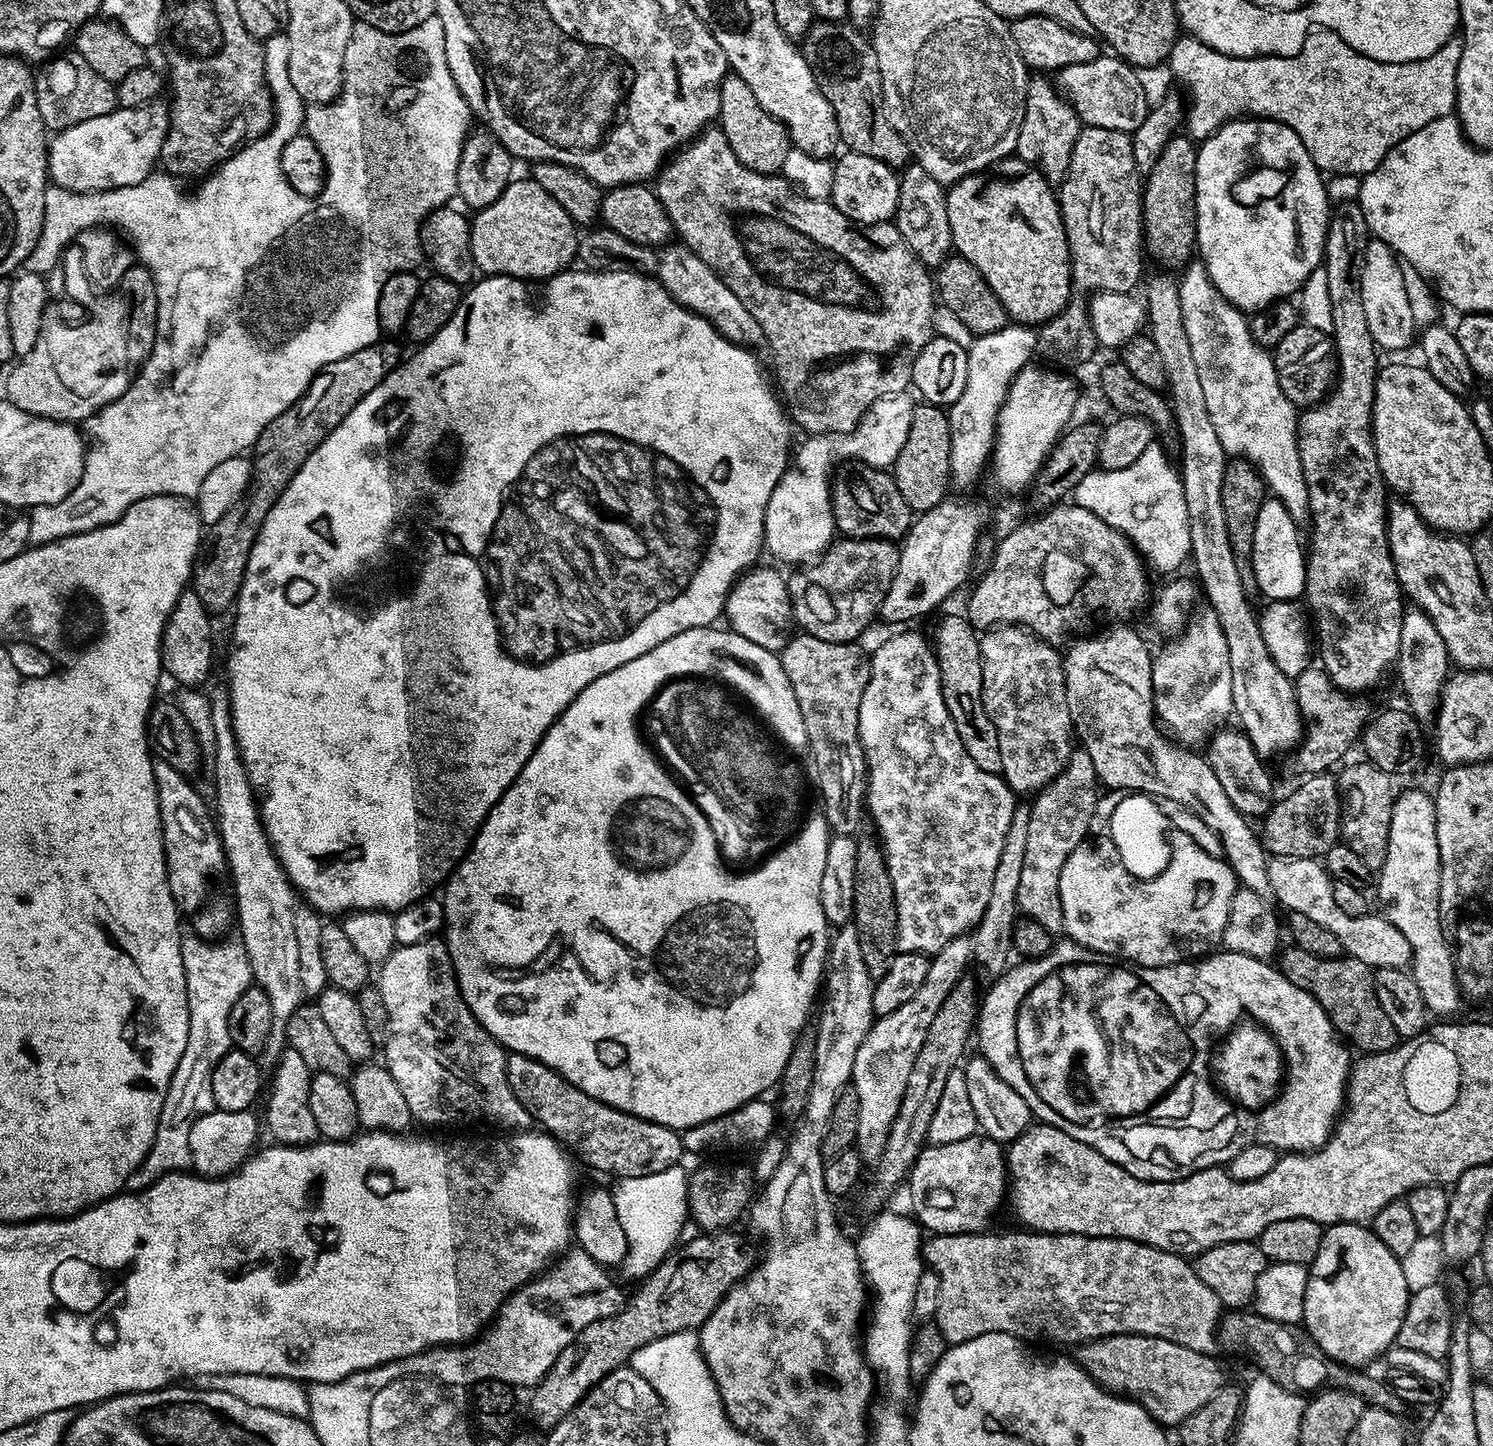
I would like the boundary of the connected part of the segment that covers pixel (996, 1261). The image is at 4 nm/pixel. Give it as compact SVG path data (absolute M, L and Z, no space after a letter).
M1019 1231L933 1235L932 1241L923 1245L923 1259L940 1277L940 1301L934 1323L949 1345L995 1332L1021 1336L1028 1342L1048 1339L1071 1346L1099 1340L1101 1336L1143 1334L1178 1342L1190 1350L1209 1354L1217 1351L1220 1299L1198 1278L1195 1267L1185 1257L1117 1236Z

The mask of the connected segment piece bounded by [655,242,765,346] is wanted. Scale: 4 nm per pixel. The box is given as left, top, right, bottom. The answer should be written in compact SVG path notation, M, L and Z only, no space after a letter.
M669 242L659 249L658 255L660 261L655 275L662 287L677 302L686 306L691 312L706 317L734 344L756 346L752 344L765 343L764 331L762 326L758 326L758 322L754 322L754 314L750 314L750 310L746 310L746 306L738 302L738 294L734 294L734 290L730 290L730 286L726 286L726 282L722 282L722 278L718 278L718 274L710 270L710 266L706 266L706 262L698 258L698 254L694 254L694 250L687 248L683 242Z

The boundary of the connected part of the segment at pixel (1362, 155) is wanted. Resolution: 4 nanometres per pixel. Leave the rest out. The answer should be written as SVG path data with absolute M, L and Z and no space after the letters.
M1313 30L1304 39L1302 50L1298 50L1298 54L1294 54L1293 56L1251 56L1250 58L1242 58L1241 56L1227 56L1226 54L1222 54L1218 50L1206 46L1198 38L1184 34L1174 42L1174 46L1170 50L1166 63L1172 68L1175 79L1179 83L1184 83L1184 88L1188 91L1186 132L1193 140L1203 142L1212 133L1217 132L1220 127L1227 124L1229 120L1235 120L1237 118L1276 120L1279 124L1290 126L1290 130L1294 130L1294 134L1298 134L1298 138L1302 138L1302 146L1306 146L1310 158L1315 162L1321 173L1329 174L1328 172L1337 172L1340 176L1363 178L1369 172L1374 171L1384 161L1386 154L1395 144L1402 142L1406 138L1410 138L1410 134L1414 134L1414 130L1422 130L1422 126L1426 126L1426 122L1434 122L1443 116L1453 115L1456 107L1458 62L1462 62L1463 49L1463 43L1459 39L1453 38L1446 42L1446 46L1442 46L1442 50L1434 50L1434 54L1430 54L1430 58L1422 58L1414 62L1378 62L1374 58L1366 58L1366 54L1358 54L1358 50L1354 50L1342 38L1338 38L1338 34L1327 30Z

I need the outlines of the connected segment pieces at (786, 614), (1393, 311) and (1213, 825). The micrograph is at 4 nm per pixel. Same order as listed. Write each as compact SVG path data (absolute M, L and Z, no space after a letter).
M753 567L733 583L725 604L724 616L731 631L742 634L763 649L774 653L783 651L794 628L792 603L789 598L787 579L772 568Z
M1369 239L1362 266L1362 307L1366 310L1366 326L1370 326L1370 334L1377 349L1384 351L1385 348L1388 352L1406 347L1411 340L1413 343L1418 332L1400 263L1396 253L1386 242Z
M1112 628L1101 636L1088 636L1085 640L1070 645L1068 653L1065 651L1062 659L1066 702L1070 706L1072 726L1079 743L1080 740L1084 743L1081 744L1082 751L1090 758L1092 772L1097 781L1108 790L1125 788L1122 790L1128 794L1147 793L1160 800L1172 799L1182 807L1188 808L1221 840L1223 859L1232 867L1237 881L1256 894L1271 897L1270 878L1267 877L1270 857L1260 842L1257 829L1252 829L1246 817L1230 802L1230 798L1226 798L1226 790L1222 790L1222 782L1218 782L1218 774L1214 774L1207 759L1199 751L1165 735L1156 719L1156 707L1152 701L1154 656L1151 651L1148 653L1147 642L1132 628Z

